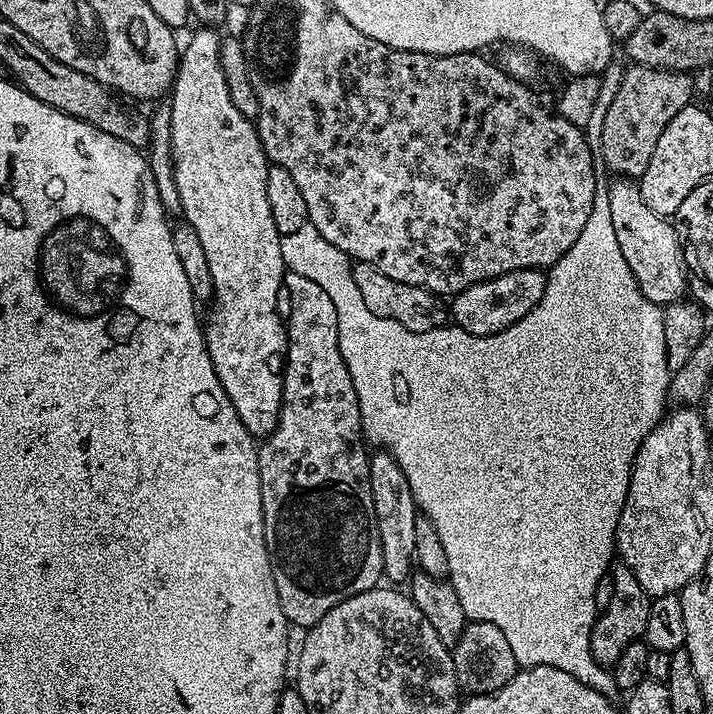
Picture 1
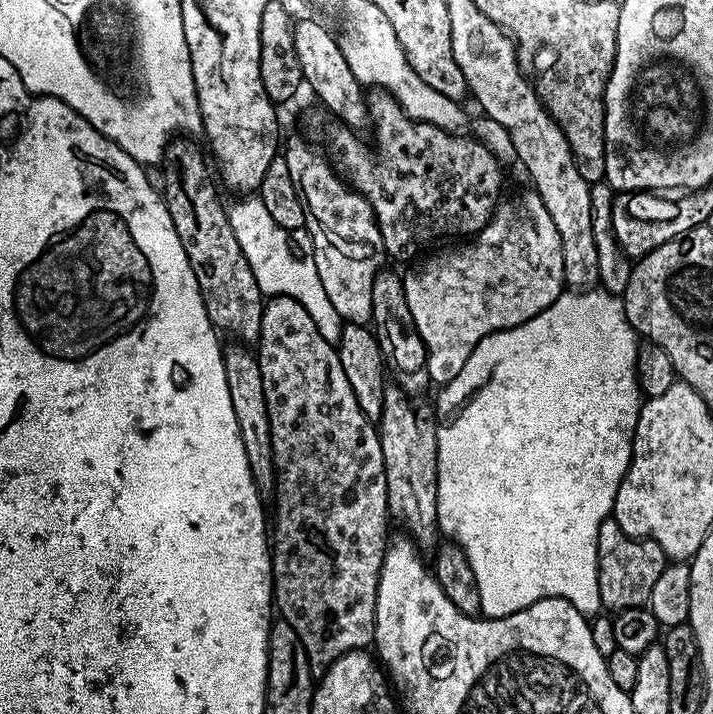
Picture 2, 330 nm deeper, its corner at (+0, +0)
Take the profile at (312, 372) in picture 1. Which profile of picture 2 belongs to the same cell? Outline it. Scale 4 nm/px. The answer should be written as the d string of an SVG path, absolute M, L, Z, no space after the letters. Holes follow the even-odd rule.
M273 296L265 303L260 338L258 341L258 359L262 370L262 390L266 390L266 410L270 414L270 434L274 446L274 466L276 467L276 525L270 528L270 551L272 553L272 582L274 585L274 608L282 619L294 626L294 634L302 642L306 650L308 665L313 673L322 674L342 654L364 650L375 641L374 618L376 617L376 595L378 594L378 578L382 570L384 550L390 543L388 536L388 491L386 490L386 474L382 462L382 446L377 425L366 418L362 406L358 406L358 398L354 398L354 390L350 390L350 378L346 378L342 370L340 353L314 326L314 318L294 298L289 296Z

